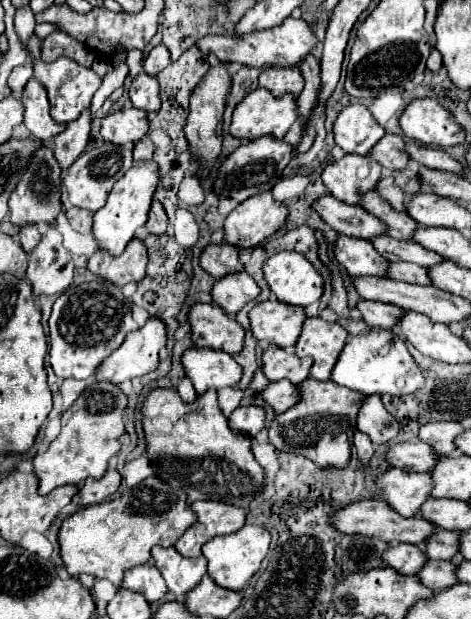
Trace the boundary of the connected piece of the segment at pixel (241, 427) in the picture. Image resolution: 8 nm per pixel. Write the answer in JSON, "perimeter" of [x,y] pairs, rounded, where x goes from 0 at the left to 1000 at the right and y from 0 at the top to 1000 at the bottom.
{"perimeter":[[[527,654],[527,658],[505,658],[488,674],[488,690],[505,700],[518,700],[527,706],[544,706],[561,687],[565,687],[565,664],[561,658]]]}

